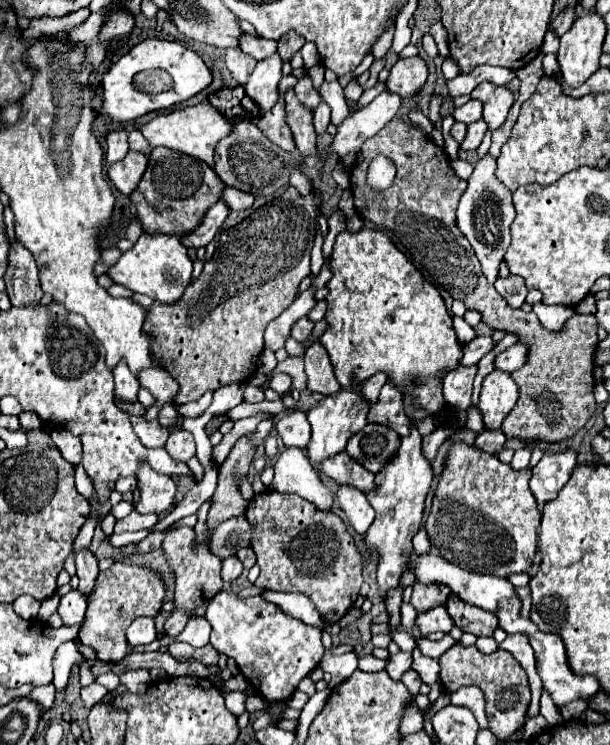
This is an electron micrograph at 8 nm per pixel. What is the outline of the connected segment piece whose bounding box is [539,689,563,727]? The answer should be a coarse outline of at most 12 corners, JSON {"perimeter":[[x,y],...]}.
{"perimeter":[[545,689],[539,699],[539,713],[549,725],[563,723],[559,709]]}

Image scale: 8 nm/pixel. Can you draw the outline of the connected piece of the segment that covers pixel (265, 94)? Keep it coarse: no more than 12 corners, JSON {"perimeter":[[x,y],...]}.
{"perimeter":[[279,53],[255,65],[245,93],[267,113],[279,99]]}

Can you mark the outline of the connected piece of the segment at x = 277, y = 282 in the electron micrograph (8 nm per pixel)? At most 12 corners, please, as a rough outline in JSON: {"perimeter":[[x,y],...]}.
{"perimeter":[[321,197],[221,231],[179,305],[149,309],[175,405],[251,379],[311,275]]}

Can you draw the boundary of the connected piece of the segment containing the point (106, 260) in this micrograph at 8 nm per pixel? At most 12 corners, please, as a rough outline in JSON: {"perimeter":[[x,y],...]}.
{"perimeter":[[103,249],[95,275],[103,275],[119,257],[117,249]]}

